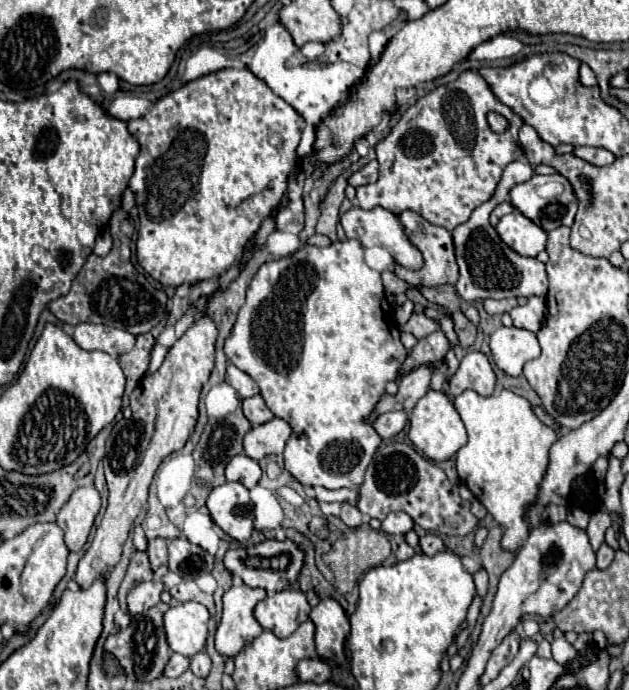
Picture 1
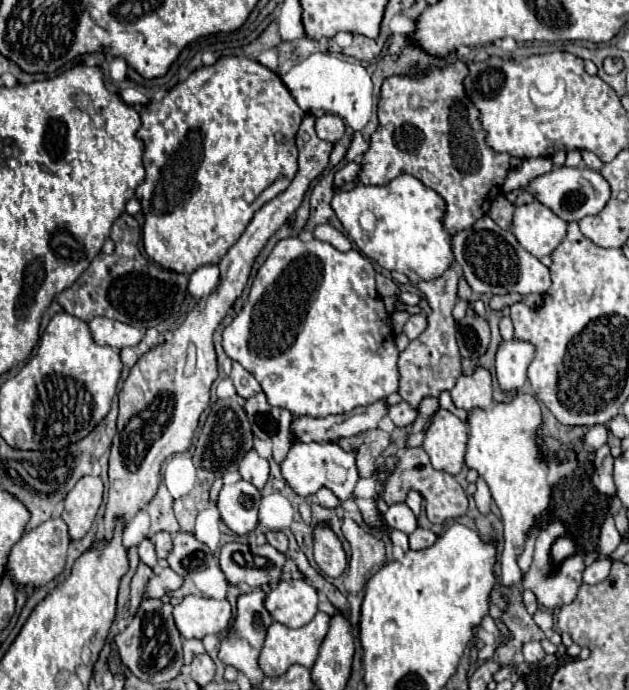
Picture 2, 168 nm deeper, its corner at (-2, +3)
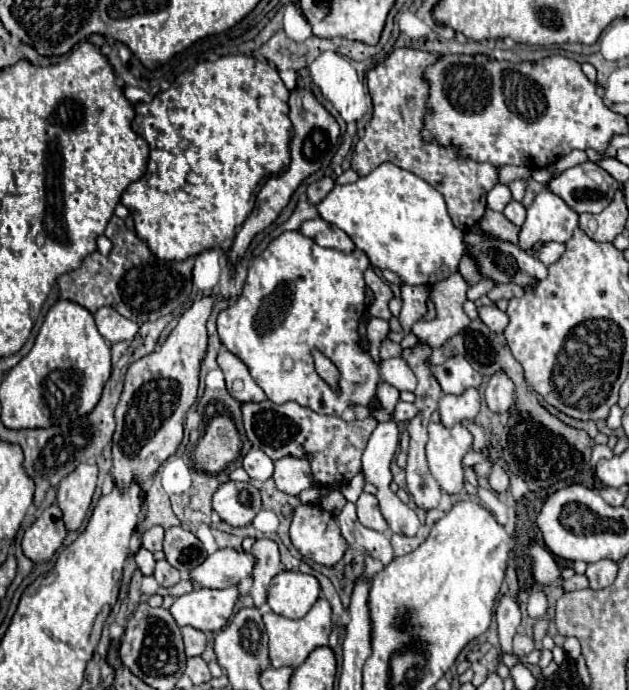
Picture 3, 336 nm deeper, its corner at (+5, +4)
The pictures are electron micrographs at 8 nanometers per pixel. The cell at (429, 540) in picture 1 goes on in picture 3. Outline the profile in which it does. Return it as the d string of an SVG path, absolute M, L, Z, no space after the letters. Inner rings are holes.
M392 534L392 548L394 548L396 556L404 556L404 554L412 552L418 544L420 544L420 538L408 538L408 536L400 536L400 534Z

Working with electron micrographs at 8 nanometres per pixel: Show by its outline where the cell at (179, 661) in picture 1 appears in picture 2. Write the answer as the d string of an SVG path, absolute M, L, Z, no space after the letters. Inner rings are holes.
M187 639L187 641L183 641L183 663L185 665L189 665L191 659L195 655L201 655L201 653L205 653L205 649L203 649L203 643L199 639Z

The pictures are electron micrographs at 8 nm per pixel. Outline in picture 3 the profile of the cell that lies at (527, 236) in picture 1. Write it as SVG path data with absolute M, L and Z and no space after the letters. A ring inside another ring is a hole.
M546 188L528 208L518 246L522 250L530 250L538 240L566 244L574 228L578 228L578 214L560 196L554 196L554 192Z

